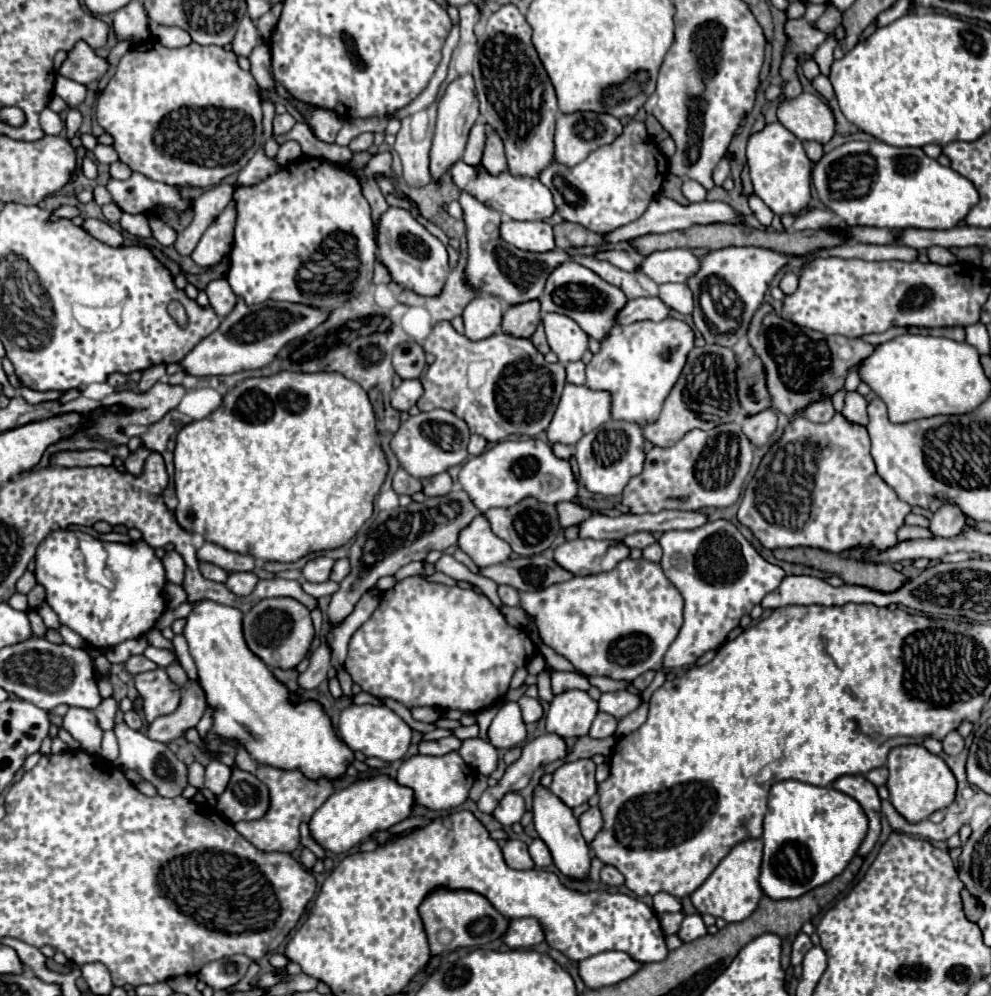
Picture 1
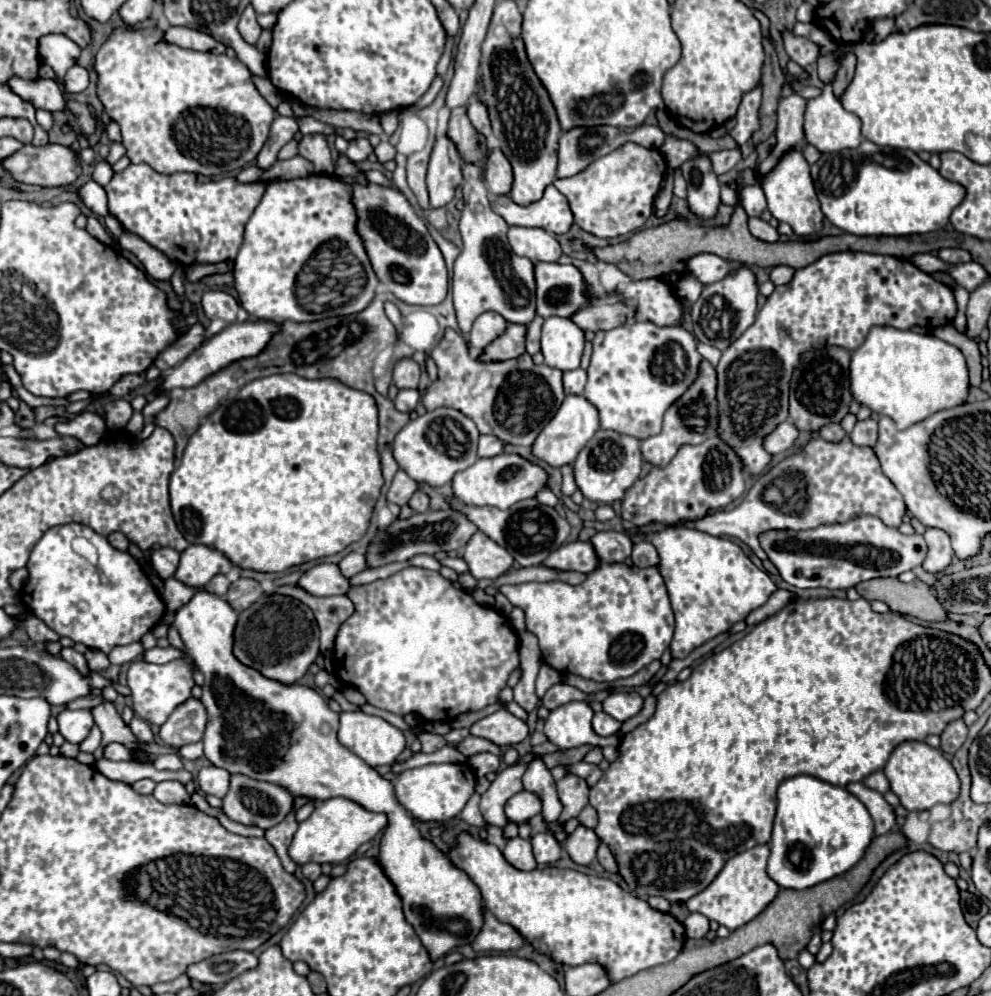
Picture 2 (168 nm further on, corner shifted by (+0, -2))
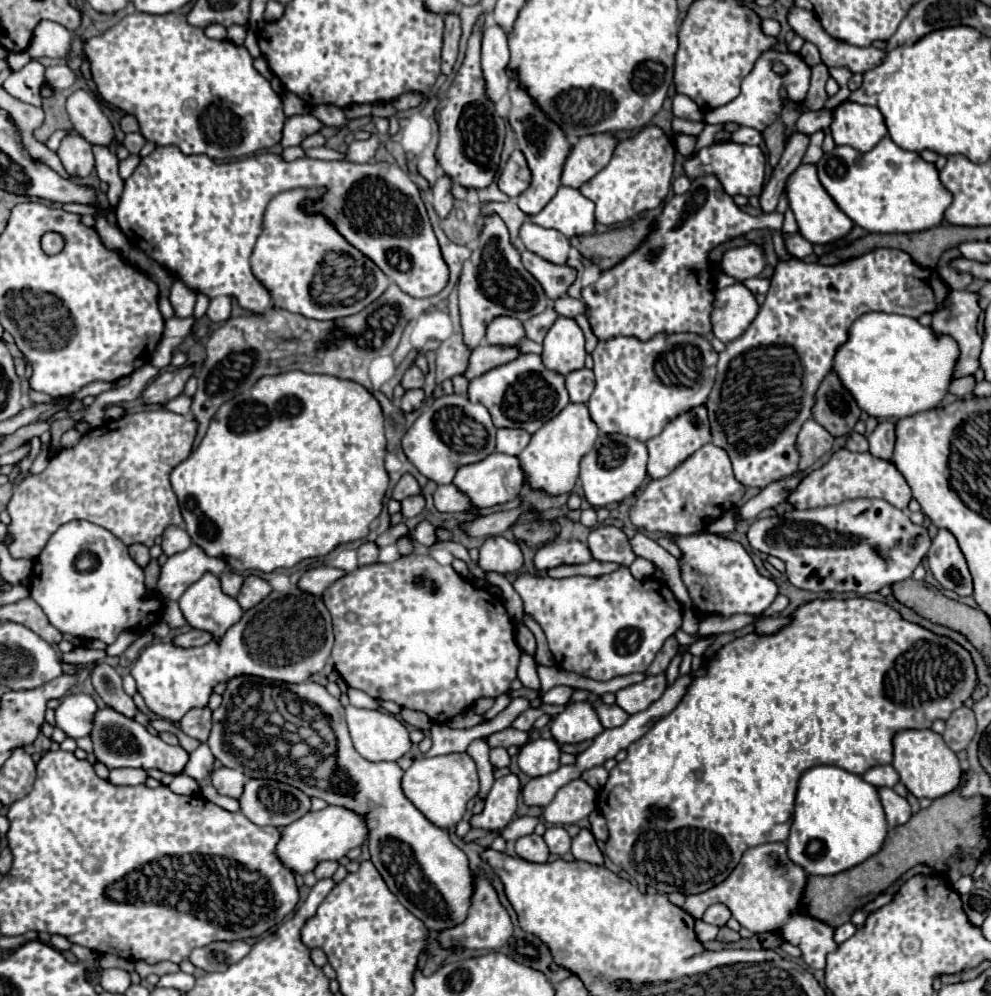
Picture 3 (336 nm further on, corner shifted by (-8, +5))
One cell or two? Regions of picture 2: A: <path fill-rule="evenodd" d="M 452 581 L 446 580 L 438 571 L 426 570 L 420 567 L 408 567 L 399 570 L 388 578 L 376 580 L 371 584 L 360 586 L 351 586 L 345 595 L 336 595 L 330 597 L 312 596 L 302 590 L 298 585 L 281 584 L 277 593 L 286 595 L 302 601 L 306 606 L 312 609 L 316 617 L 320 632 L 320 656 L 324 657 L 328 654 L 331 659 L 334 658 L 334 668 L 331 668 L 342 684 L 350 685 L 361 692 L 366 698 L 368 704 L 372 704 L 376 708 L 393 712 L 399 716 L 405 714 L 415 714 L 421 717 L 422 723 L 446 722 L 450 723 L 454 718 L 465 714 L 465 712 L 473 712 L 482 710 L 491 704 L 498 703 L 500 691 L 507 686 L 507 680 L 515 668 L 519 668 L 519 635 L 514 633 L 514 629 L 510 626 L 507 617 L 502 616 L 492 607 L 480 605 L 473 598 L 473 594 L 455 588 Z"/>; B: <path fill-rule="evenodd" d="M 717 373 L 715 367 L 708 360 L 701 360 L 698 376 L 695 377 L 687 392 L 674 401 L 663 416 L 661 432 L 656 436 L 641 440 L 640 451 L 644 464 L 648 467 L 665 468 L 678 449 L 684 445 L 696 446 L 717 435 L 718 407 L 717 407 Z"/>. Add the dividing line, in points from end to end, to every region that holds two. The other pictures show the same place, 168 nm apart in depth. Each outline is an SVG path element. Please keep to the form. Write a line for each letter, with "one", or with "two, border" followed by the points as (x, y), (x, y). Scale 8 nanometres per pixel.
A: two, border (344, 595), (352, 602), (353, 610), (340, 625), (333, 637), (331, 656)
B: one

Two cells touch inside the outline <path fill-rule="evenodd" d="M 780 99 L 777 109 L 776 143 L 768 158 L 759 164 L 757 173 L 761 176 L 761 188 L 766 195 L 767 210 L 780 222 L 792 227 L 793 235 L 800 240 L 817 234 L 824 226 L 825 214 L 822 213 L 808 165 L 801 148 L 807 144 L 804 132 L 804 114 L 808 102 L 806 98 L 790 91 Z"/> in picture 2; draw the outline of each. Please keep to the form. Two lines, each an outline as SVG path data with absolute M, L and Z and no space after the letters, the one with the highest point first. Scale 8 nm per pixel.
M790 91L780 99L777 109L776 143L768 154L768 158L759 164L757 173L761 178L774 170L778 161L790 152L801 151L807 144L804 132L804 114L808 102L806 98Z
M790 150L778 161L774 170L761 179L761 188L767 200L767 210L776 220L792 227L793 235L800 240L807 240L807 237L817 234L824 226L825 214L822 213L817 198L810 168L811 165L808 165L801 151Z

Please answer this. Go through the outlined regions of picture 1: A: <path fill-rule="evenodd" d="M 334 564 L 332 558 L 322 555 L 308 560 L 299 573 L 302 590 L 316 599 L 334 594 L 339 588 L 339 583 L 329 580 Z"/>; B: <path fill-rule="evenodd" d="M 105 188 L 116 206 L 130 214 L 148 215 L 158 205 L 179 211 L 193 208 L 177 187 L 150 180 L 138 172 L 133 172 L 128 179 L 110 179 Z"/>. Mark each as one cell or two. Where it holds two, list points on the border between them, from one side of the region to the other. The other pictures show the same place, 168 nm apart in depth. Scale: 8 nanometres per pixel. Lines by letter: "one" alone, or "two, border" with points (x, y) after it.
A: two, border (300, 578), (302, 577), (314, 582), (326, 581), (328, 578)
B: one

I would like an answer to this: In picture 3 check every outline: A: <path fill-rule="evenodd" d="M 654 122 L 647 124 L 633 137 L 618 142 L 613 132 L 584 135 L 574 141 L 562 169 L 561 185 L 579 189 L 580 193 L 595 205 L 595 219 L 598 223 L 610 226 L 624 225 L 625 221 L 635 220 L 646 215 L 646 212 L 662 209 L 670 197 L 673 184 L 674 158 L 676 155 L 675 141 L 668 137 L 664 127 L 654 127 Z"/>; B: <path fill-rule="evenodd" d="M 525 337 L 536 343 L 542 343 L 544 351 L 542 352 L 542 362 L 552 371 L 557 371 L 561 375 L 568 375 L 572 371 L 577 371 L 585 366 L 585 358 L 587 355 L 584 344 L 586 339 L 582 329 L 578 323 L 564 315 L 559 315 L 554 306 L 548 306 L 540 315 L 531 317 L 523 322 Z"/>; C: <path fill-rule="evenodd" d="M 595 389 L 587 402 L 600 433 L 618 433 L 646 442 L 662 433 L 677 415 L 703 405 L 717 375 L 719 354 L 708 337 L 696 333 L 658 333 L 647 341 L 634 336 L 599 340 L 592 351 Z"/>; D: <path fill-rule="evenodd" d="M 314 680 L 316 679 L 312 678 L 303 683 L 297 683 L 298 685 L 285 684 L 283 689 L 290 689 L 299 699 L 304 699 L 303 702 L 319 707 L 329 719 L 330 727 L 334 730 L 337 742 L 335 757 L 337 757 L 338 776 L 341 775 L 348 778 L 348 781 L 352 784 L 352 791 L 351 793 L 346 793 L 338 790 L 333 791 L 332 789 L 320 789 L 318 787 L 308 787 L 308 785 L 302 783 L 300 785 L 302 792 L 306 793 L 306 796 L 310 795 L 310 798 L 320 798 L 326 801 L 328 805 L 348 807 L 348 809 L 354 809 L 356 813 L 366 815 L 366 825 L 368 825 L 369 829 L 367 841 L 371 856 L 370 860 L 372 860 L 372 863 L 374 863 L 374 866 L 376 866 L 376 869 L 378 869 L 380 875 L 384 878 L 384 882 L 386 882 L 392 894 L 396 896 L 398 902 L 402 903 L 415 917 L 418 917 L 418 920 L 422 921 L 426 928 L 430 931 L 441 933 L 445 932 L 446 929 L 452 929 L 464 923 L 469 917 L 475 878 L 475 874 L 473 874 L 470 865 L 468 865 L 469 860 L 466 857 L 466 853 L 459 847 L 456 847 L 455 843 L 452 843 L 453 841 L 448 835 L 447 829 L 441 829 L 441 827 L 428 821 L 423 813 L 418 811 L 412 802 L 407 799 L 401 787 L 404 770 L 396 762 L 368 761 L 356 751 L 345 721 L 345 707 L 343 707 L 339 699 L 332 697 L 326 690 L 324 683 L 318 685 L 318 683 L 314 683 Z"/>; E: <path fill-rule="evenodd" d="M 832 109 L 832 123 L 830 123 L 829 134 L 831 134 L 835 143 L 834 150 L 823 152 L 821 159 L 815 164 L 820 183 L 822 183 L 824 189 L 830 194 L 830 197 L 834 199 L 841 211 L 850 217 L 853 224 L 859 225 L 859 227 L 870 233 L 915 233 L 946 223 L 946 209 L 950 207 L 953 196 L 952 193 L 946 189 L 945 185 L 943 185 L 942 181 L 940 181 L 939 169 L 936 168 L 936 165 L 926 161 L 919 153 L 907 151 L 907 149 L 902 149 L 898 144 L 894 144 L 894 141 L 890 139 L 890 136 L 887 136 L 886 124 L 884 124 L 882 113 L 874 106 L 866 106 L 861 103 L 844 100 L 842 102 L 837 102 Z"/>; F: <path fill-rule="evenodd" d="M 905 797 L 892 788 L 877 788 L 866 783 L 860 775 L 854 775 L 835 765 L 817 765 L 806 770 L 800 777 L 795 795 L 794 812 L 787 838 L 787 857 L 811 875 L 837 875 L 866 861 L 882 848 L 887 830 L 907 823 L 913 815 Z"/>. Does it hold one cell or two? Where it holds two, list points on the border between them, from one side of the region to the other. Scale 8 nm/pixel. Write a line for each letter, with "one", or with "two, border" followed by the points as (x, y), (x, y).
A: two, border (619, 142), (611, 152), (609, 161), (578, 188)
B: two, border (557, 314), (543, 338), (543, 342)
C: one
D: one
E: two, border (887, 136), (884, 136), (870, 150), (865, 152), (848, 145), (835, 146)
F: two, border (878, 788), (879, 801), (888, 828)

